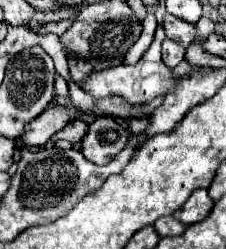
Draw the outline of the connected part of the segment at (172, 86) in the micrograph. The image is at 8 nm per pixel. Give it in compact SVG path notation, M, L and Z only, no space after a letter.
M159 25L156 29L154 40L148 52L134 64L134 66L126 66L122 64L120 68L108 68L108 72L92 72L88 76L88 80L84 80L84 90L88 94L92 94L94 98L106 98L106 96L120 96L124 98L128 104L148 104L152 102L154 98L158 96L166 96L168 92L176 90L182 80L190 78L196 70L210 70L210 68L204 68L204 66L192 66L188 74L184 76L174 76L172 68L168 68L161 58L161 43L165 38L165 32L162 25Z

